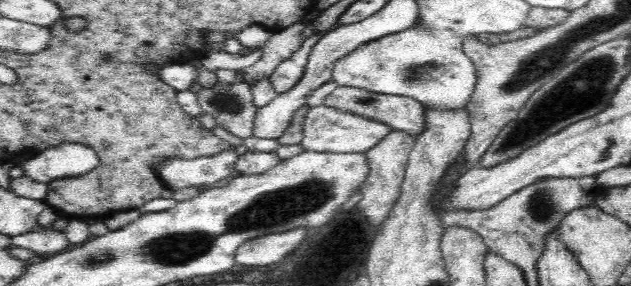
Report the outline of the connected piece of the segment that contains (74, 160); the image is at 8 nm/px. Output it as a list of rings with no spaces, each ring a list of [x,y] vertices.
[[[78,142],[60,144],[16,165],[24,170],[24,176],[40,183],[50,183],[64,176],[82,175],[99,165],[99,156],[94,149]]]

